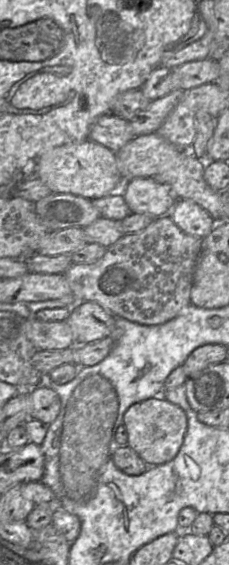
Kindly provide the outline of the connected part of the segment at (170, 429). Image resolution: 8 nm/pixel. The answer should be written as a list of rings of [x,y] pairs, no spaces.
[[[162,395],[131,405],[123,416],[123,423],[128,432],[127,445],[148,466],[157,466],[172,460],[177,455],[187,431],[184,410],[167,401]]]

